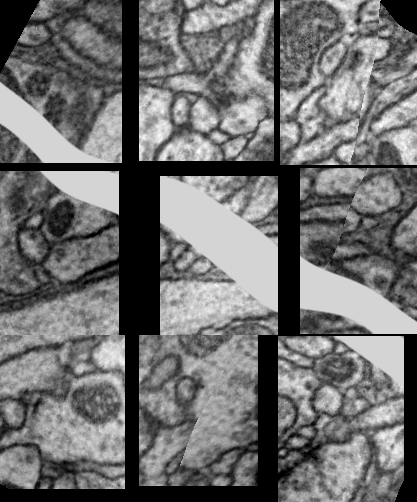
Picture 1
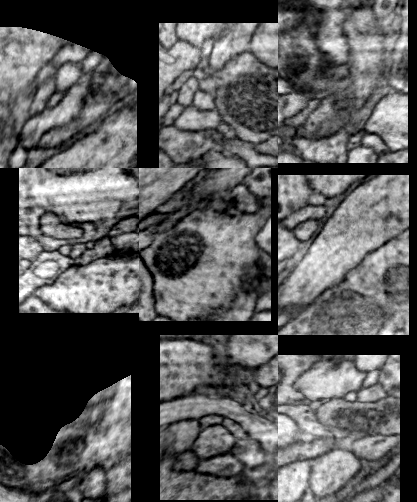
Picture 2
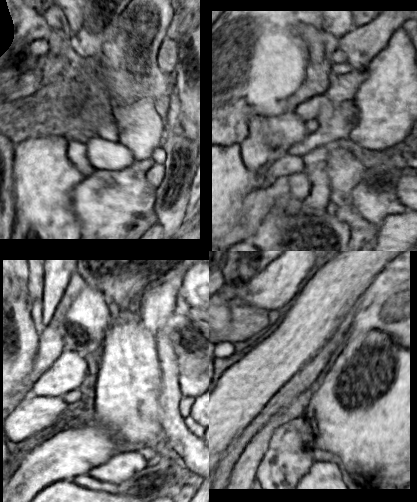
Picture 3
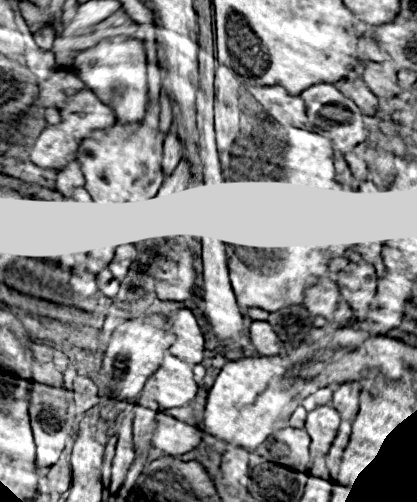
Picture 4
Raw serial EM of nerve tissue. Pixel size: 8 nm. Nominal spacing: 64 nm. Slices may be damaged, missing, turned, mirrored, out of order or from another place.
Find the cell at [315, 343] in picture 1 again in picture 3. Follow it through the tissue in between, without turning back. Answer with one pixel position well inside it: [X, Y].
[122, 466]

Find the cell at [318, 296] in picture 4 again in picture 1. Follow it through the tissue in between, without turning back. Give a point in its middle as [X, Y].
[328, 399]

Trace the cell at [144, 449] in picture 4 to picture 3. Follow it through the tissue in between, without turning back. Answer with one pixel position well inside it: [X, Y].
[50, 345]

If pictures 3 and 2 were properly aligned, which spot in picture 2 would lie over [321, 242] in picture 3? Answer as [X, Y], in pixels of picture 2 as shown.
[260, 116]

